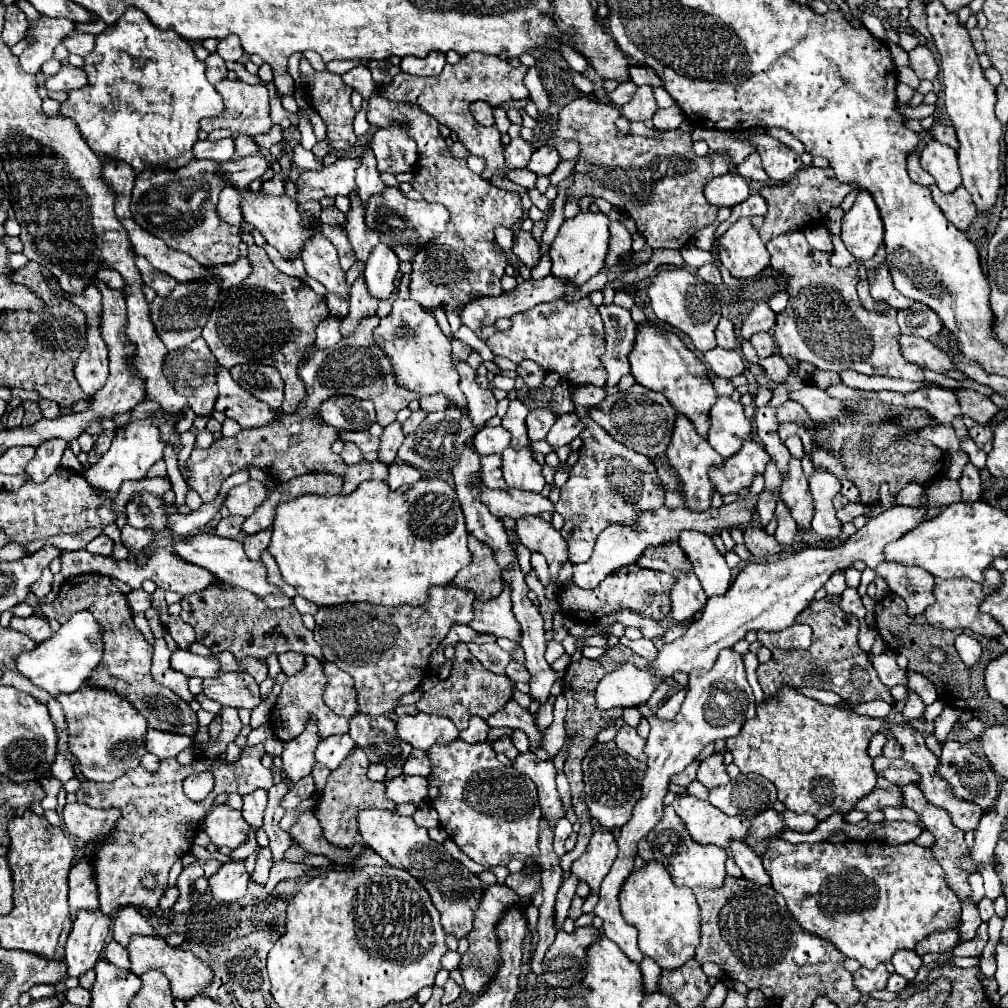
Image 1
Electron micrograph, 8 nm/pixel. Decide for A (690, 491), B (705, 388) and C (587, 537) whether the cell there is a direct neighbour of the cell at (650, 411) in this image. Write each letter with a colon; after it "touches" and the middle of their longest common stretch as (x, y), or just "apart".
A: touches (671, 435)
B: touches (660, 393)
C: touches (611, 434)

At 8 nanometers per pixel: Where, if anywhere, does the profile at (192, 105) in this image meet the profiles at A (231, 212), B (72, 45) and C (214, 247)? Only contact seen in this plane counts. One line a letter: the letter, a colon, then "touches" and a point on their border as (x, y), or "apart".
A: apart
B: touches (93, 47)
C: touches (163, 169)

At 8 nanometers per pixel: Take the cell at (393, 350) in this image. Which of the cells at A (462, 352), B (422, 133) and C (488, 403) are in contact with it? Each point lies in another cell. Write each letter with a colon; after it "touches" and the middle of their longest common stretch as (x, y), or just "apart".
A: touches (451, 353)
B: touches (421, 304)
C: touches (461, 389)

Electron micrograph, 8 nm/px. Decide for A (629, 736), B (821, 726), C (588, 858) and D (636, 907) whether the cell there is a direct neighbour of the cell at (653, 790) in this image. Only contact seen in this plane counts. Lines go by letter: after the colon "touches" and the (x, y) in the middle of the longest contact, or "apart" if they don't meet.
A: touches (644, 751)
B: touches (744, 723)
C: touches (613, 863)
D: touches (624, 918)

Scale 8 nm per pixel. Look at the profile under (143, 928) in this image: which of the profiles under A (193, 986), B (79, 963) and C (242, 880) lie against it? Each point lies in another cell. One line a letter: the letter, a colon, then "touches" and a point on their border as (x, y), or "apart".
A: touches (140, 935)
B: touches (111, 926)
C: apart

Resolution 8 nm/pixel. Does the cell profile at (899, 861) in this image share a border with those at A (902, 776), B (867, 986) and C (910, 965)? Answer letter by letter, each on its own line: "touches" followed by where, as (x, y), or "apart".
A: apart
B: touches (872, 969)
C: touches (901, 949)

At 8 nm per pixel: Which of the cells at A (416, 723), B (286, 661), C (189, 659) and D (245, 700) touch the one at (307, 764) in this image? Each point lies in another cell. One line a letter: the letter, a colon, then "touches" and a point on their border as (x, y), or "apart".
A: apart
B: apart
C: apart
D: apart

